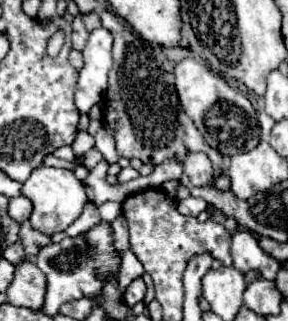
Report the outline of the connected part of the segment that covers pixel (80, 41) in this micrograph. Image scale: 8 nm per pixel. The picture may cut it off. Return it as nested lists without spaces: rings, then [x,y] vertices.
[[[76,16],[76,18],[74,18],[72,26],[74,26],[74,34],[72,34],[72,48],[74,48],[74,50],[82,50],[82,48],[84,48],[84,44],[86,44],[86,40],[88,40],[88,32],[86,32],[86,28],[84,28],[84,24],[82,24],[82,20],[80,20],[80,16]]]

